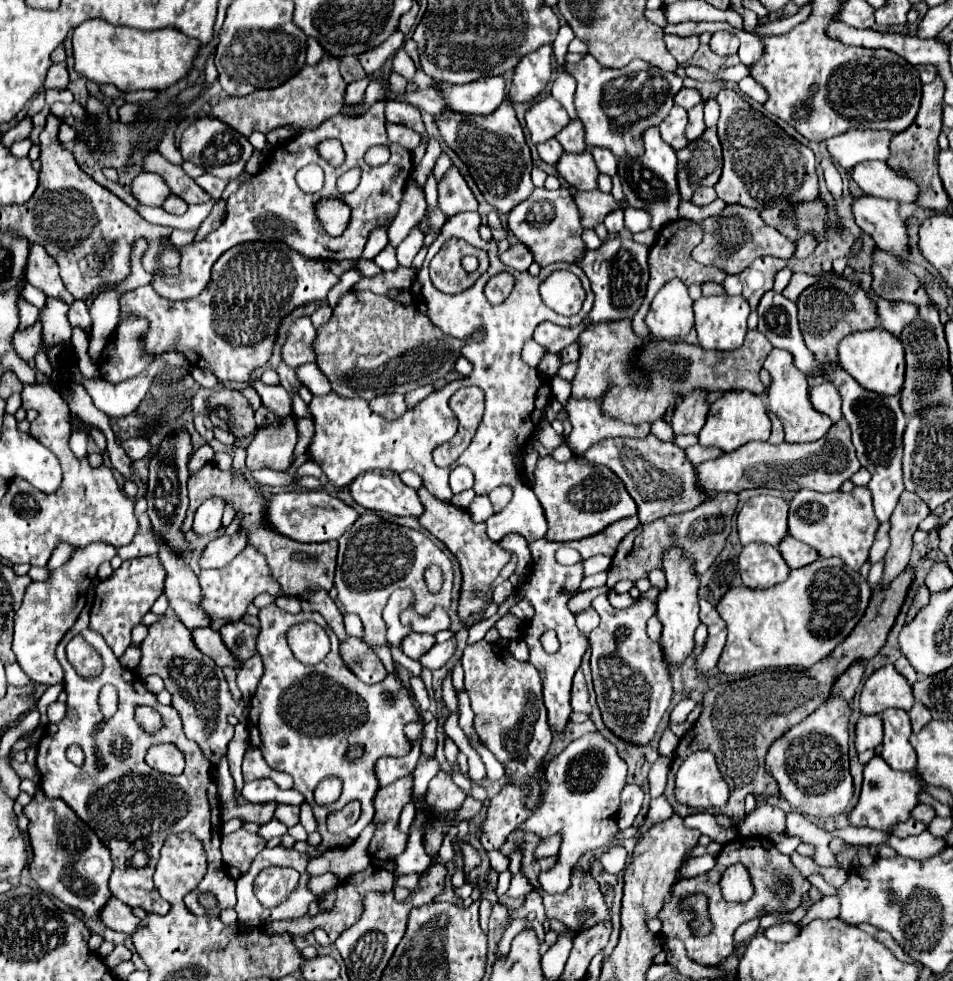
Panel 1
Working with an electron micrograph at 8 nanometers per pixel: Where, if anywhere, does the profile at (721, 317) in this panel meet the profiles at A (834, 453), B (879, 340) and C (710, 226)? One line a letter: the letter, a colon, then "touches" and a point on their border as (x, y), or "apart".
A: apart
B: apart
C: apart

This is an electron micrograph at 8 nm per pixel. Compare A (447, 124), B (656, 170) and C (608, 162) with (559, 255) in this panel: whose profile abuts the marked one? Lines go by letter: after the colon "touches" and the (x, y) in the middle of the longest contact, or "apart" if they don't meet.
A: touches (522, 202)
B: apart
C: apart

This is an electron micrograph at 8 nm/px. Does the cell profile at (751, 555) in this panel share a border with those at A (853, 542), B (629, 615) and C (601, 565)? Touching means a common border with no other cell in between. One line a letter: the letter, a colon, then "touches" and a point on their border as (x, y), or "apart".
A: apart
B: apart
C: apart

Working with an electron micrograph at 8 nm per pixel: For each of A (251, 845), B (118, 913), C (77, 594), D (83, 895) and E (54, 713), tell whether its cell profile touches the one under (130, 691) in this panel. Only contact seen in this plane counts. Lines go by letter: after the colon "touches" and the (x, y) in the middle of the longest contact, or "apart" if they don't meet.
A: touches (220, 852)
B: touches (123, 901)
C: touches (61, 640)
D: touches (91, 829)
E: touches (62, 717)

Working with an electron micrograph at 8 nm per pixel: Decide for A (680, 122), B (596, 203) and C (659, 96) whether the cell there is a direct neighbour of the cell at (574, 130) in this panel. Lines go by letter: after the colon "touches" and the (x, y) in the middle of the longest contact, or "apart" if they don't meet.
A: apart
B: apart
C: touches (583, 131)

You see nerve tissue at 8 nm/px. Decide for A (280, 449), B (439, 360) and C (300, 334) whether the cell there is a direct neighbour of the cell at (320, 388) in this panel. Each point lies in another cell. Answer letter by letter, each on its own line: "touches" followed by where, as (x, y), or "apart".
A: apart
B: touches (325, 375)
C: touches (305, 363)

